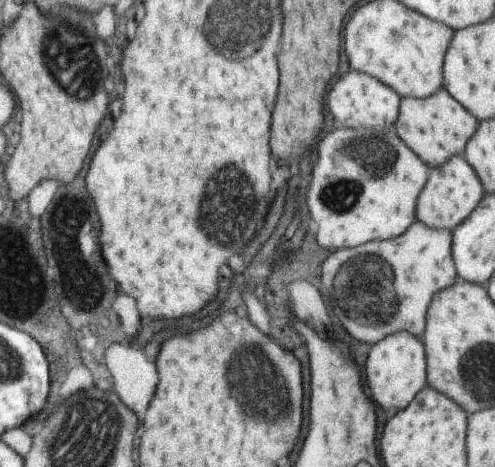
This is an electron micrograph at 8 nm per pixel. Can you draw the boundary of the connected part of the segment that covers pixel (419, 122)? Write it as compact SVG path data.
M444 88L434 92L429 98L404 96L400 100L397 122L394 123L398 138L421 156L426 166L438 168L454 156L463 156L466 144L474 137L479 121L466 112L466 108Z

